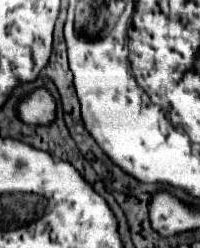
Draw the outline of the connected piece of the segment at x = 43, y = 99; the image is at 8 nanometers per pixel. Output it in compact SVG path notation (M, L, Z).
M41 89L33 95L29 95L19 107L17 107L21 119L25 123L37 123L37 125L45 125L55 117L55 101L53 97Z

